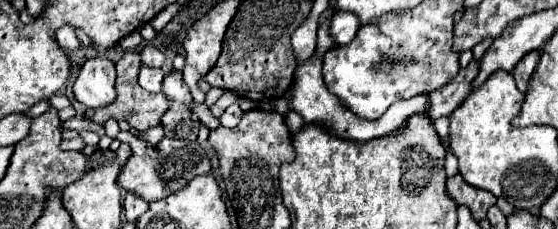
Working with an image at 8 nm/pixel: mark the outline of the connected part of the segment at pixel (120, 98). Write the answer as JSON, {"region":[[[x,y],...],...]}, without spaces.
{"region":[[[125,52],[119,60],[117,60],[117,82],[115,82],[115,90],[117,90],[117,98],[109,104],[109,106],[101,106],[97,110],[85,110],[85,116],[93,122],[105,124],[109,118],[115,120],[127,120],[133,128],[137,130],[147,130],[153,126],[161,124],[161,116],[167,112],[167,108],[171,106],[171,100],[165,94],[153,94],[147,92],[139,86],[137,76],[139,76],[139,68],[141,68],[141,60],[137,52]]]}

